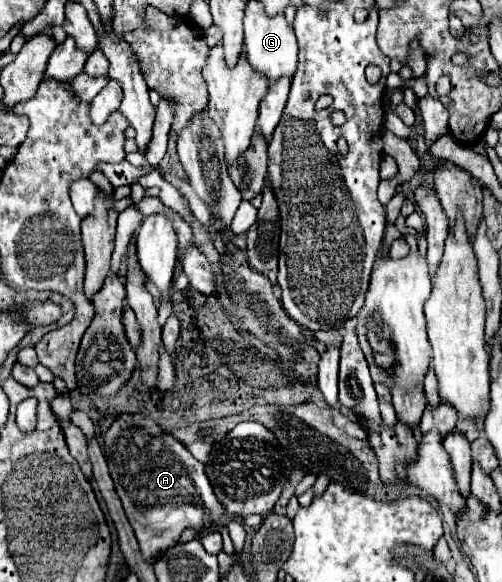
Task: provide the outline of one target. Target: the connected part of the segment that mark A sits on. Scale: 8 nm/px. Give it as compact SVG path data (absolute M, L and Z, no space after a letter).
M121 413L105 435L105 457L115 491L137 533L141 553L149 563L155 563L165 549L173 547L183 529L203 527L205 519L211 519L213 525L217 525L225 513L213 493L203 465L185 449L183 443L173 435L167 435L149 417Z

